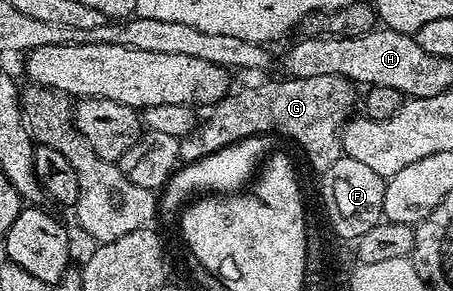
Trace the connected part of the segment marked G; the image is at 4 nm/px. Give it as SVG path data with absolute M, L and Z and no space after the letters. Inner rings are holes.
M316 75L315 77L291 77L286 81L266 81L251 89L231 91L209 110L206 118L178 143L178 160L185 163L204 159L220 147L228 147L240 139L248 139L257 133L270 135L283 133L291 137L306 152L310 165L318 175L325 173L336 159L343 157L342 126L350 120L356 109L355 86L340 75Z

